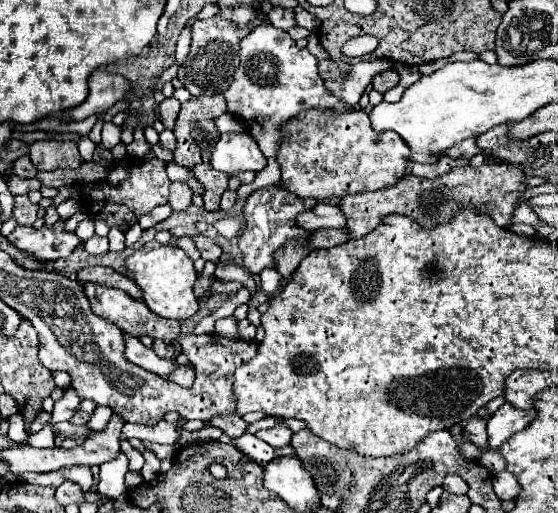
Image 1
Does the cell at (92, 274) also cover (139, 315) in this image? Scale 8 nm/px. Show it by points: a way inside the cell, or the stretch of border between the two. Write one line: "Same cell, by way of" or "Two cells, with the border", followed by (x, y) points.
Two cells, with the border (83, 283), (91, 282), (95, 285), (118, 289), (127, 292), (130, 296), (136, 297), (136, 300), (141, 299)

